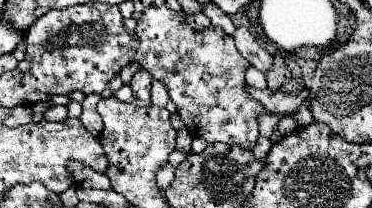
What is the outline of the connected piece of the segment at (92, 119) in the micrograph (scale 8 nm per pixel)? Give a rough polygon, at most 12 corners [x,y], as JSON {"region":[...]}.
{"region":[[87,95],[83,101],[83,125],[101,135],[103,123],[97,115],[99,95]]}

